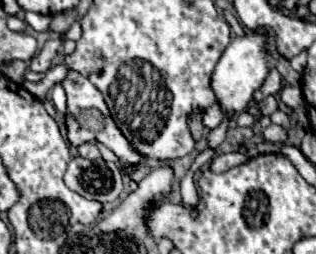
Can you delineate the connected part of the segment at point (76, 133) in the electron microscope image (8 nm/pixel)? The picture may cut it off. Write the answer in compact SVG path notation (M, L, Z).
M69 70L69 74L65 76L65 94L67 94L65 124L67 124L67 136L69 136L71 144L79 146L79 144L89 142L89 140L99 140L101 144L105 144L119 158L119 164L123 166L125 174L131 174L139 164L147 162L145 156L137 154L137 150L133 150L133 146L129 146L129 140L121 134L117 124L113 122L113 118L109 114L109 108L103 100L103 94L85 76L81 76L79 72Z

